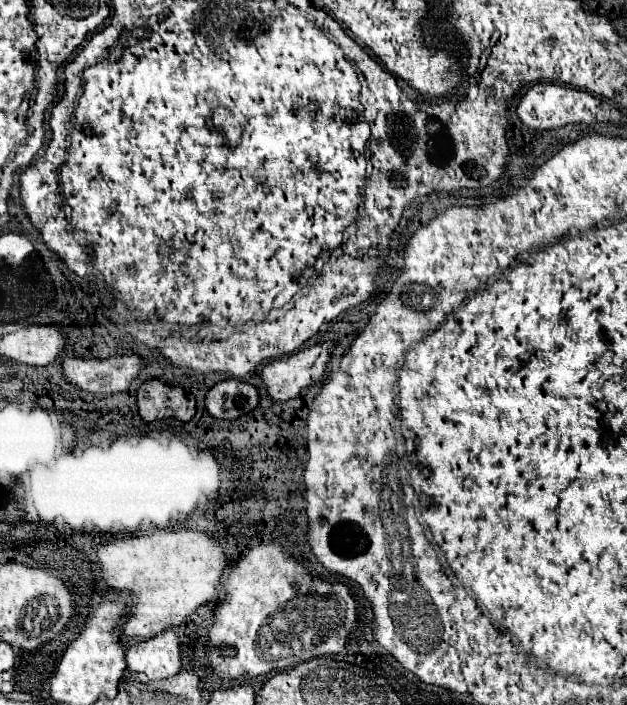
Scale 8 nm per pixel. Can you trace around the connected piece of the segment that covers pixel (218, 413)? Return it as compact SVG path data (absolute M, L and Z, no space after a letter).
M239 380L219 382L205 396L205 410L217 420L235 420L251 412L257 404L257 388Z

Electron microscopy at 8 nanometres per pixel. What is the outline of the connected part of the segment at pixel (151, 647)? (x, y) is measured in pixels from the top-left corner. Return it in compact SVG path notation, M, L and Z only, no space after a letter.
M167 630L131 646L125 660L131 672L145 672L151 680L171 678L181 670L179 640L173 630Z

